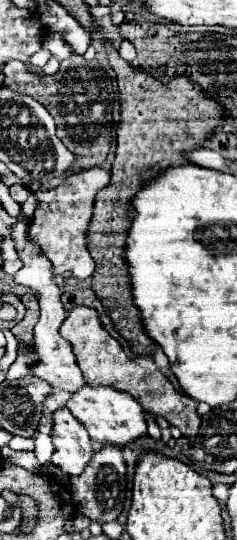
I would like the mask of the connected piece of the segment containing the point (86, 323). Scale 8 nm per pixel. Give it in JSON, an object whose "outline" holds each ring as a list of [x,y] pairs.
{"outline":[[[75,305],[67,313],[67,319],[61,325],[61,337],[65,337],[71,343],[73,353],[77,357],[77,365],[81,367],[87,385],[91,387],[109,385],[113,389],[127,391],[141,403],[143,411],[151,411],[153,415],[163,415],[171,425],[179,427],[183,435],[191,437],[197,433],[201,423],[201,417],[197,415],[197,403],[189,395],[177,391],[163,373],[159,371],[151,373],[149,369],[139,367],[139,363],[125,353],[121,343],[107,333],[95,309],[89,309],[85,305]]]}

